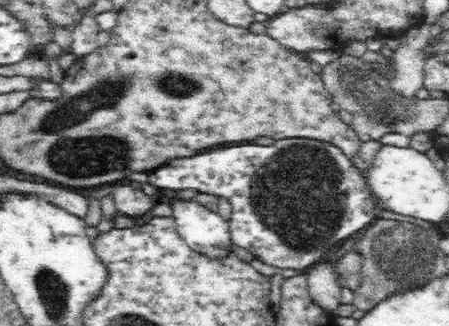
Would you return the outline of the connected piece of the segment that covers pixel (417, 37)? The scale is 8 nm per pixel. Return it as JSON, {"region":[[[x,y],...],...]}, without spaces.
{"region":[[[424,20],[416,26],[407,27],[398,34],[401,44],[393,53],[396,71],[391,75],[393,89],[398,94],[412,97],[425,89],[426,59],[421,56],[421,47],[426,38],[431,35],[432,25]]]}

